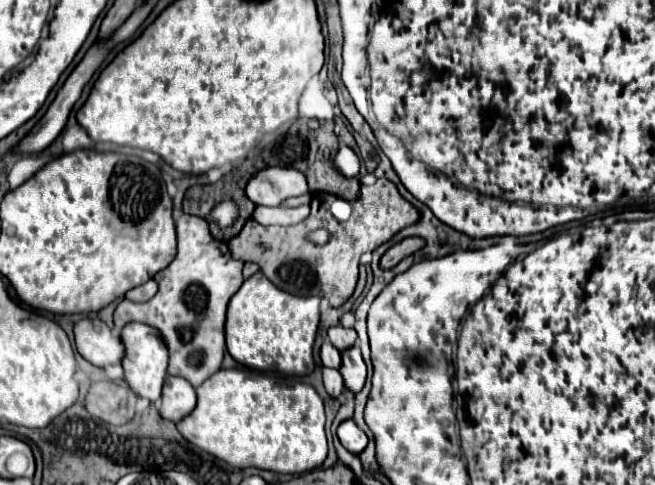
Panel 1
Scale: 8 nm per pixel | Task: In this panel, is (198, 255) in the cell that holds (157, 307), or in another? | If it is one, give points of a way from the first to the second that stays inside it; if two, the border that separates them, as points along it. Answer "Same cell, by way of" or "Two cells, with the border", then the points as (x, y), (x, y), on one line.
Same cell, by way of (181, 285)

